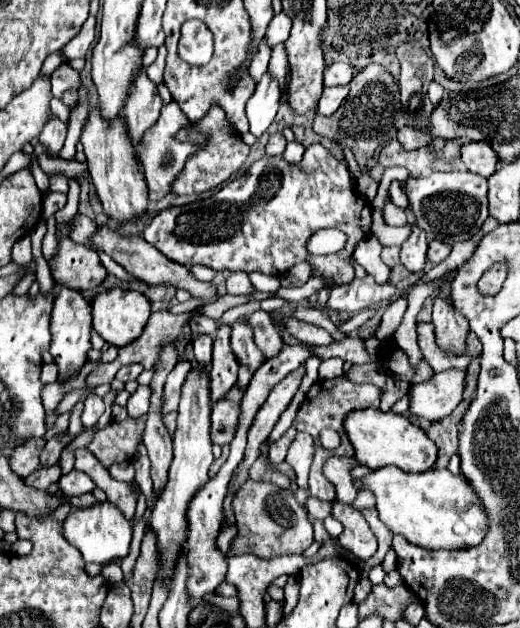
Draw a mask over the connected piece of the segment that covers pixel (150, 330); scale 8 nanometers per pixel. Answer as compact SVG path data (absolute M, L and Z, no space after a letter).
M188 311L184 315L152 313L140 339L136 339L136 343L130 343L128 347L118 349L118 357L113 362L117 361L120 365L140 363L144 369L152 369L152 365L156 363L156 357L160 353L160 347L164 343L176 341L182 325L194 315L196 315L196 311Z

